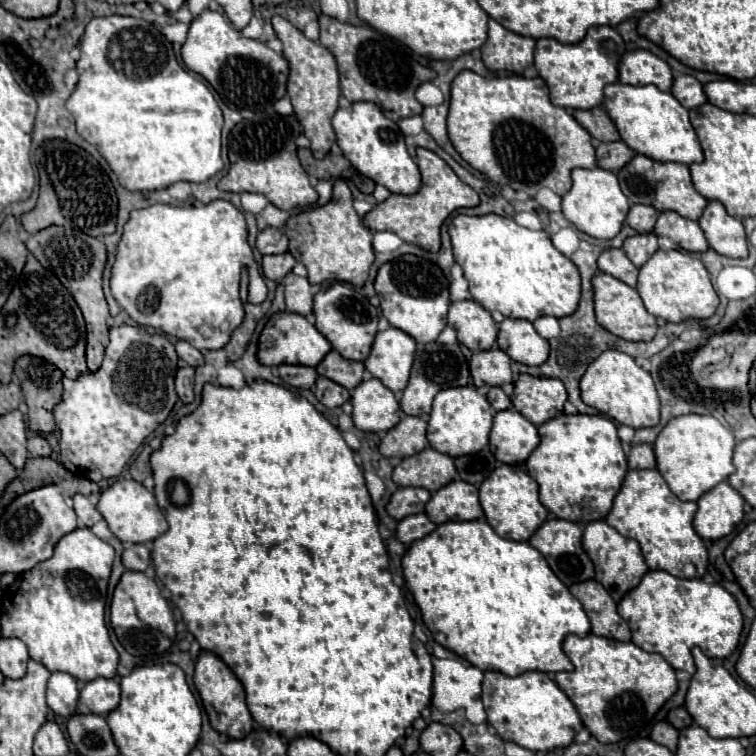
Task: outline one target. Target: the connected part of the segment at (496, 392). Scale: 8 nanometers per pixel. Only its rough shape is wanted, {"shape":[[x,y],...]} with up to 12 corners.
{"shape":[[491,388],[489,404],[499,410],[511,408],[511,398],[501,388]]}

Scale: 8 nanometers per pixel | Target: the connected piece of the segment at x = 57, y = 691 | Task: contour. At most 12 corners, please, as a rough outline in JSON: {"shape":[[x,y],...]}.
{"shape":[[53,672],[47,706],[71,718],[77,710],[77,680]]}

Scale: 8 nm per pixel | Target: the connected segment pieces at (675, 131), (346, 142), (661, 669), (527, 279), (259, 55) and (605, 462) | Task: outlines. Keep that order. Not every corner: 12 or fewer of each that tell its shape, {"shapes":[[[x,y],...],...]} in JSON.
{"shapes":[[[609,84],[621,140],[659,162],[703,150],[689,112],[657,86]],[[377,104],[333,116],[337,144],[367,178],[413,194],[421,172]],[[571,634],[555,682],[603,744],[639,738],[677,692],[633,642]],[[459,214],[455,262],[485,310],[571,316],[577,266],[545,230]],[[219,12],[191,22],[181,56],[237,112],[287,94],[289,62]],[[561,414],[527,458],[543,506],[603,520],[629,470],[615,422]]]}

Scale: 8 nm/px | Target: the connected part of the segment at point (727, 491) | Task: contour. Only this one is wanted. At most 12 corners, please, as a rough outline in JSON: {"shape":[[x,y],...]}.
{"shape":[[727,482],[697,500],[703,540],[731,534],[743,520],[743,496]]}

